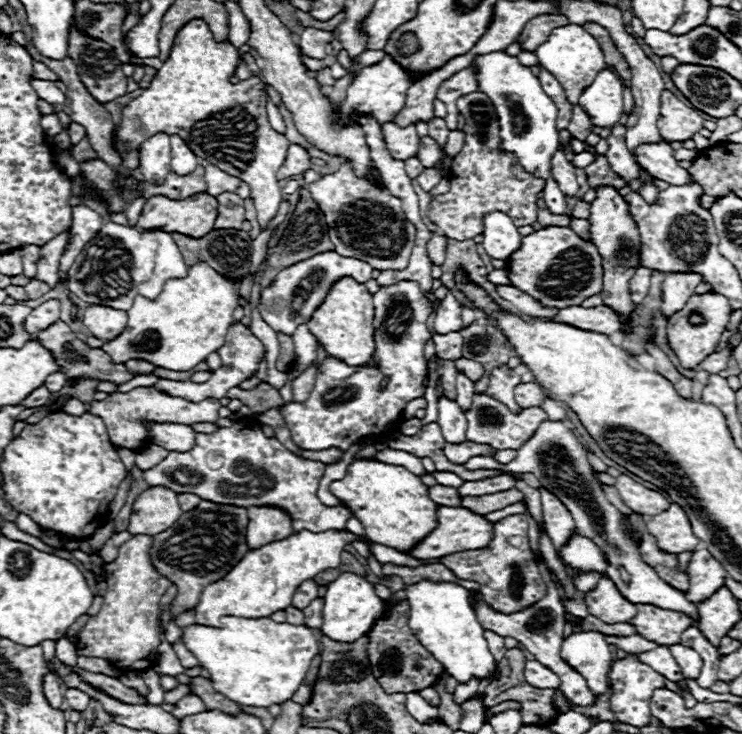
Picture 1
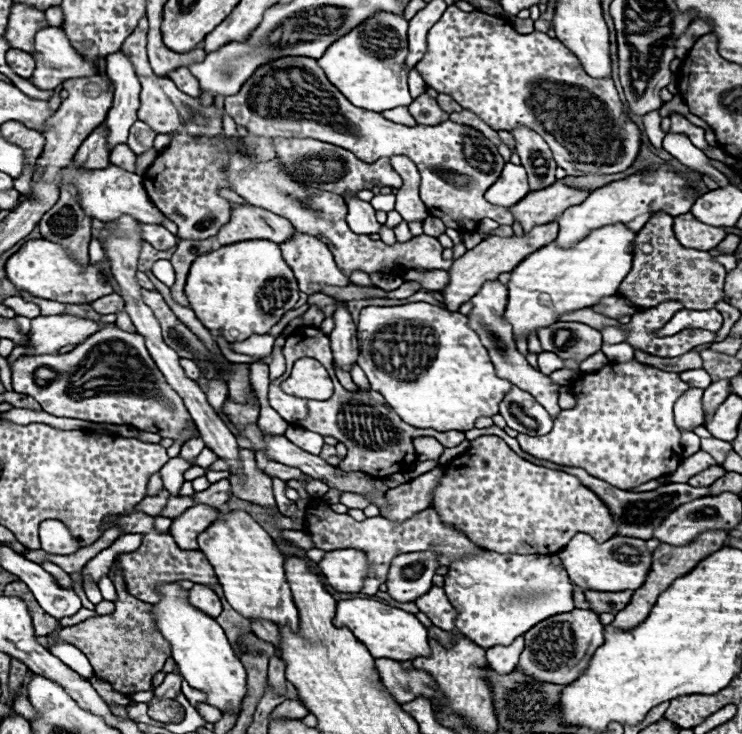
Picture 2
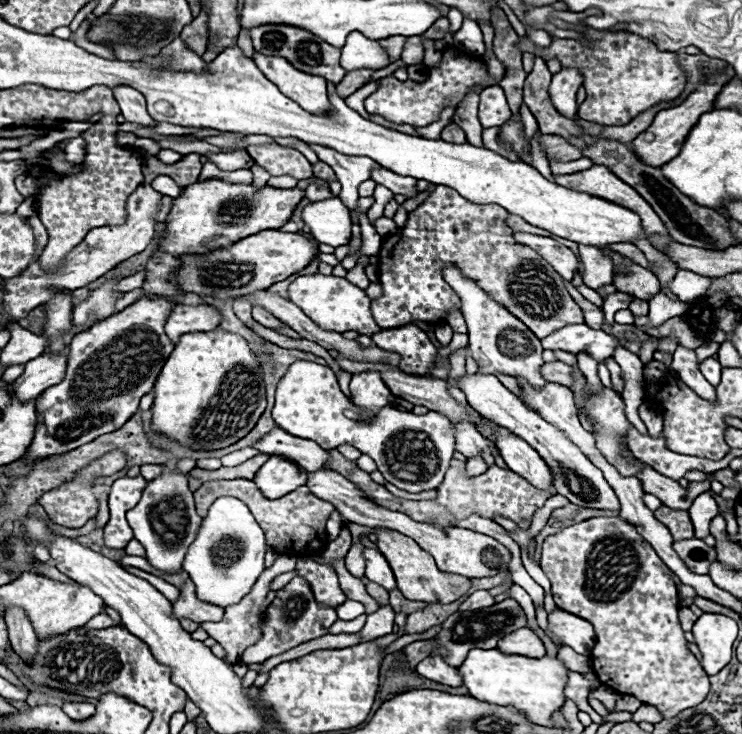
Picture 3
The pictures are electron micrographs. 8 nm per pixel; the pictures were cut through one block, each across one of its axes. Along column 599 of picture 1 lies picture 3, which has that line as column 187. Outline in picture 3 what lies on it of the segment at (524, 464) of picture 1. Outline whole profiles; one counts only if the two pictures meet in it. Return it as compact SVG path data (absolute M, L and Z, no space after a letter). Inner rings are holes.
M162 464L162 474L150 480L142 492L140 502L128 510L128 524L134 530L134 538L146 548L146 560L160 570L178 570L188 544L196 536L202 518L196 514L194 496L188 488L186 474L176 470L176 464Z

